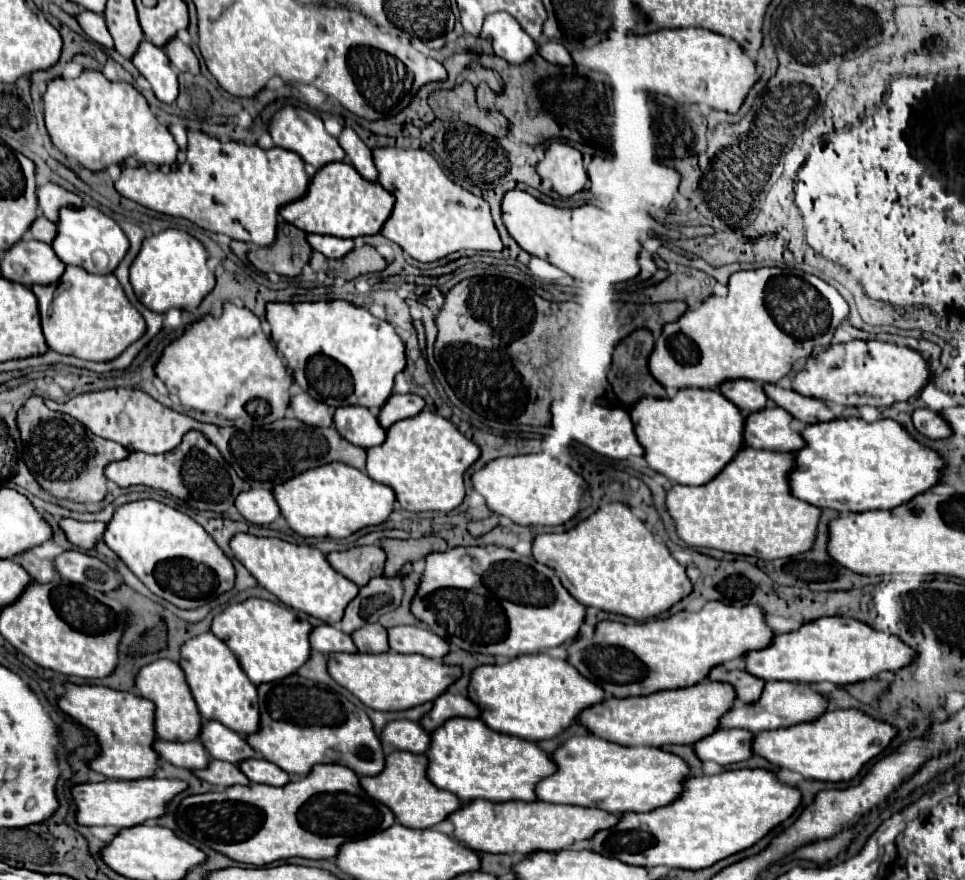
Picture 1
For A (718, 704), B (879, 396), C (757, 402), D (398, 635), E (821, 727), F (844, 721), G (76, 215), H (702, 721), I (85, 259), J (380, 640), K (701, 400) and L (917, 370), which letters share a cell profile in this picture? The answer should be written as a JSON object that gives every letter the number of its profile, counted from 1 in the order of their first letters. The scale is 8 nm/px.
{"A":1,"B":2,"C":3,"D":4,"E":5,"F":5,"G":6,"H":1,"I":6,"J":7,"K":8,"L":2}

